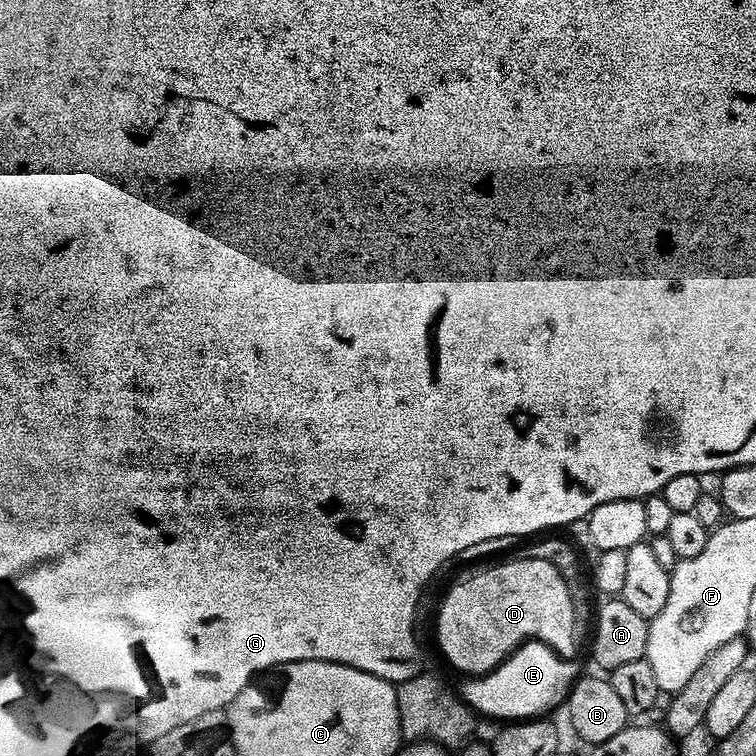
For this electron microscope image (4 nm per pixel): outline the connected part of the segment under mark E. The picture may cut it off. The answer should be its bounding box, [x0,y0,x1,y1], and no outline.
[458,641,579,720]

